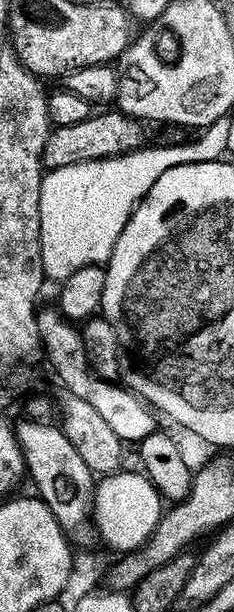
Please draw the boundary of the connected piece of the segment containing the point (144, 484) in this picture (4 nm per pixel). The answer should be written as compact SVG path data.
M121 470L105 475L104 480L95 485L94 499L92 501L92 510L94 513L94 527L98 533L101 541L105 540L112 548L117 548L117 553L123 554L131 552L133 548L139 548L145 540L151 536L152 531L156 529L156 524L160 521L162 515L162 497L157 492L156 487L147 476L141 474L139 471L127 472Z

